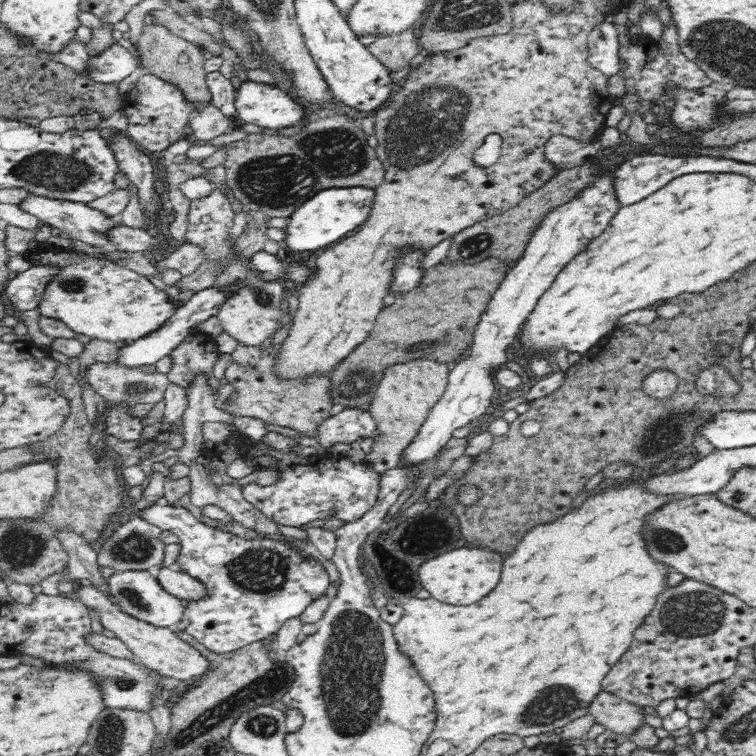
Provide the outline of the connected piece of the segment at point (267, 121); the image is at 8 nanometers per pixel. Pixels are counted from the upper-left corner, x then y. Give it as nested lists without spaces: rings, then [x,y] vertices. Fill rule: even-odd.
[[[244,81],[236,92],[239,123],[256,124],[261,128],[303,126],[306,108],[294,102],[282,90],[268,84]]]

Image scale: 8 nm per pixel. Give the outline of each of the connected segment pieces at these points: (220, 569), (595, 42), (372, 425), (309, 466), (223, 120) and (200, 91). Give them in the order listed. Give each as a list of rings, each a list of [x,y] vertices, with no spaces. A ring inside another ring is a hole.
[[[159,503],[153,507],[147,508],[144,513],[141,514],[150,524],[159,526],[163,531],[172,531],[179,538],[179,545],[181,547],[180,555],[175,564],[177,570],[183,571],[188,575],[199,579],[201,584],[206,586],[208,589],[208,598],[202,598],[198,602],[190,601],[185,607],[185,616],[188,621],[190,621],[189,628],[187,629],[187,634],[194,637],[194,639],[201,642],[208,650],[215,652],[216,654],[224,654],[226,652],[232,652],[238,650],[243,646],[252,644],[258,640],[270,639],[274,637],[278,630],[284,625],[286,620],[289,620],[293,617],[301,617],[304,613],[304,609],[313,601],[316,601],[316,598],[319,598],[322,594],[327,592],[329,585],[331,584],[329,575],[320,562],[316,560],[305,560],[300,554],[297,554],[292,548],[286,546],[286,544],[276,541],[276,539],[252,539],[248,540],[233,533],[222,531],[218,528],[213,528],[212,526],[207,526],[206,524],[198,521],[194,515],[188,509],[182,506],[172,506],[167,503]]]
[[[607,18],[598,22],[587,36],[586,61],[608,78],[621,70],[617,36],[615,24]]]
[[[346,407],[335,416],[327,418],[321,424],[321,432],[315,440],[326,450],[334,442],[355,445],[361,440],[374,441],[380,432],[376,430],[376,421],[372,420],[368,409],[360,407]]]
[[[268,431],[258,441],[266,443],[269,448],[263,455],[277,459],[273,468],[278,470],[278,480],[267,486],[250,482],[243,486],[243,495],[270,520],[284,526],[302,528],[314,520],[328,518],[335,512],[335,518],[349,523],[368,514],[378,502],[379,474],[368,469],[364,462],[354,463],[348,458],[340,459],[329,454],[313,457],[297,455],[293,448],[299,443],[275,431]]]
[[[210,104],[193,114],[189,126],[192,128],[192,140],[206,143],[231,131],[234,124]]]
[[[152,22],[152,25],[142,28],[139,50],[149,74],[180,87],[188,101],[208,103],[211,100],[211,93],[206,81],[208,73],[204,71],[207,55],[194,43],[170,32],[168,26]]]

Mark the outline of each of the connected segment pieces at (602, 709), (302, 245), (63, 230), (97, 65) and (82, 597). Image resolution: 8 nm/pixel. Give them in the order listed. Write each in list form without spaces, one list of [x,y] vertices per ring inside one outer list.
[[[606,692],[598,694],[589,706],[589,713],[594,715],[597,723],[602,724],[606,732],[610,732],[620,740],[630,738],[646,725],[644,712],[647,711],[649,709]]]
[[[364,186],[330,187],[321,190],[289,217],[284,238],[287,248],[294,252],[310,252],[335,244],[350,230],[356,230],[368,220],[374,206],[374,197],[375,189]]]
[[[31,195],[28,200],[24,200],[24,204],[20,204],[19,208],[37,216],[43,224],[52,226],[55,233],[61,233],[63,236],[82,241],[93,247],[109,248],[109,230],[114,227],[123,227],[112,222],[110,216],[104,215],[104,212],[79,202],[51,200],[51,198]]]
[[[114,43],[108,50],[102,54],[92,54],[91,56],[92,67],[95,72],[92,72],[92,81],[98,83],[114,83],[116,86],[123,81],[126,77],[130,76],[137,68],[137,60],[128,49]]]
[[[80,582],[76,585],[76,589],[78,594],[76,600],[82,601],[90,610],[96,611],[102,627],[124,642],[141,664],[157,670],[163,676],[177,677],[181,683],[188,683],[194,677],[201,677],[211,669],[211,662],[205,655],[194,649],[190,643],[180,639],[171,628],[156,627],[129,616],[120,609],[120,606],[111,603],[104,594],[101,594],[96,586]]]

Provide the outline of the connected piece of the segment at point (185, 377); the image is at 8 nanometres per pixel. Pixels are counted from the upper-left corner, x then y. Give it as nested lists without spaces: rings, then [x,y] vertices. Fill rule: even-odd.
[[[190,332],[190,334],[171,351],[174,356],[174,368],[167,374],[170,383],[174,383],[184,390],[197,379],[198,375],[206,377],[206,385],[210,387],[214,397],[222,394],[220,384],[224,379],[212,375],[214,364],[218,362],[220,354],[215,339],[203,332]]]

